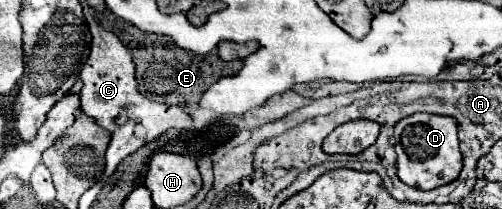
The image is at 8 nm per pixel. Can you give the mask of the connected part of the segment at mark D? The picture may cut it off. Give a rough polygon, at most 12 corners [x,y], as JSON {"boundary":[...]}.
{"boundary":[[417,112],[395,124],[397,176],[419,190],[463,166],[457,122]]}

